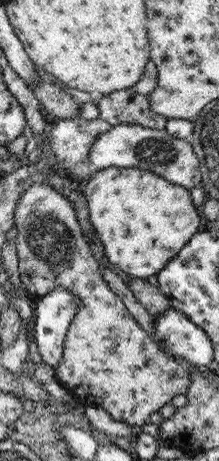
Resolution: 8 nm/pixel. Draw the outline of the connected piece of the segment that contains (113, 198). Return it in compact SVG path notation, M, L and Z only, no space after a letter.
M108 167L86 178L86 202L90 222L100 236L104 254L108 262L117 266L132 279L146 280L157 274L186 245L186 242L198 231L200 218L188 198L189 190L164 180L161 176L136 167Z

